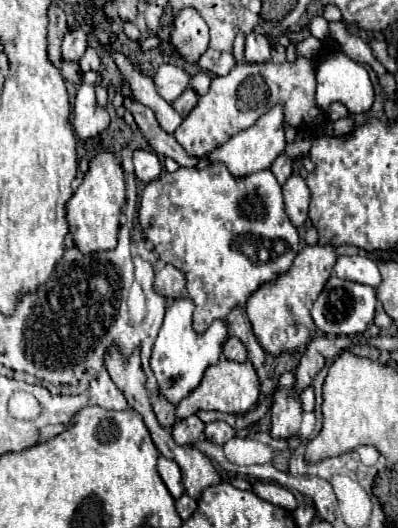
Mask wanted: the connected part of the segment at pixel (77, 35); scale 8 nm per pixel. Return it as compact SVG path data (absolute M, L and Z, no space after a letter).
M72 24L64 36L62 42L62 60L64 62L80 62L80 58L84 56L86 50L86 34L82 32L80 24Z

